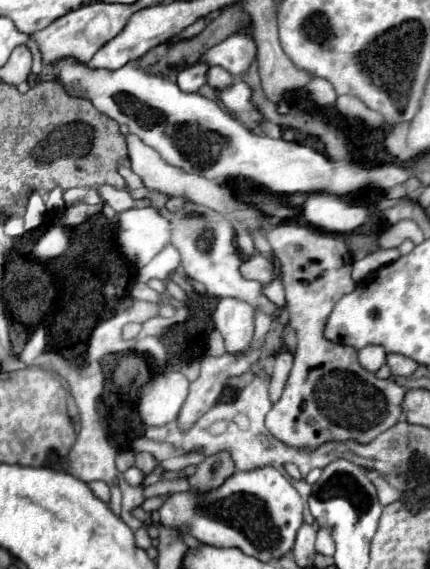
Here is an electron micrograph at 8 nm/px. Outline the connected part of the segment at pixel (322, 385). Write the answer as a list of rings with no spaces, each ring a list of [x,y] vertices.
[[[300,224],[276,226],[268,232],[268,242],[282,266],[286,308],[290,314],[288,326],[296,330],[298,344],[286,388],[266,416],[266,428],[284,444],[304,446],[308,450],[328,440],[374,440],[382,430],[400,420],[400,402],[406,388],[364,370],[358,362],[356,348],[324,338],[324,326],[334,304],[356,288],[352,280],[352,254],[346,242],[314,226]]]

